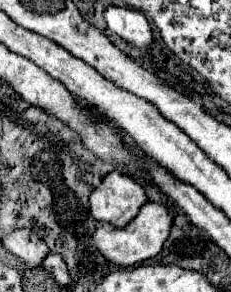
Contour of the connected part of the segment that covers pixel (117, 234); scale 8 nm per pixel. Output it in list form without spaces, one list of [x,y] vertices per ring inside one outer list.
[[[147,202],[143,204],[143,208],[139,210],[139,214],[125,226],[125,228],[113,228],[111,224],[101,224],[93,236],[91,236],[91,244],[111,262],[111,264],[117,264],[117,266],[133,266],[133,264],[139,264],[147,258],[153,258],[161,252],[161,246],[163,242],[167,240],[169,236],[169,228],[171,228],[171,222],[173,222],[173,216],[169,214],[169,210],[163,206],[163,204],[153,204],[153,202]]]

